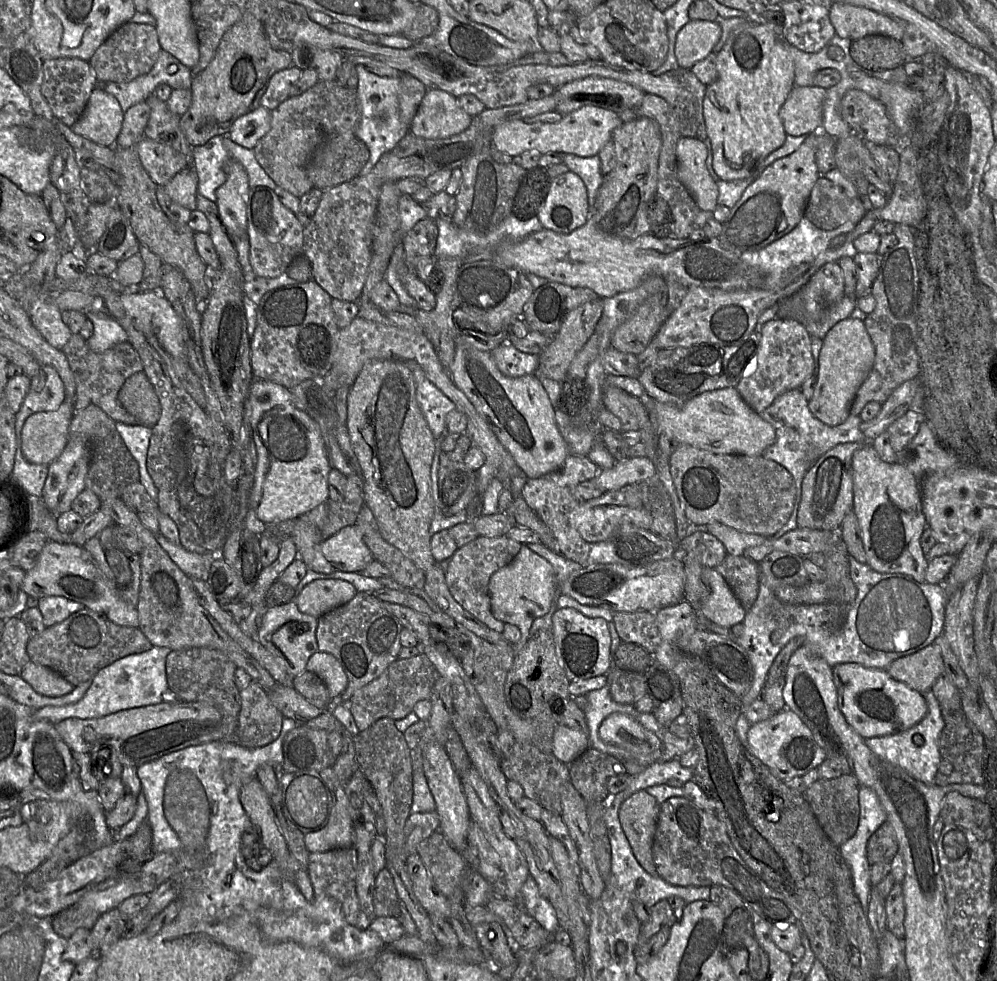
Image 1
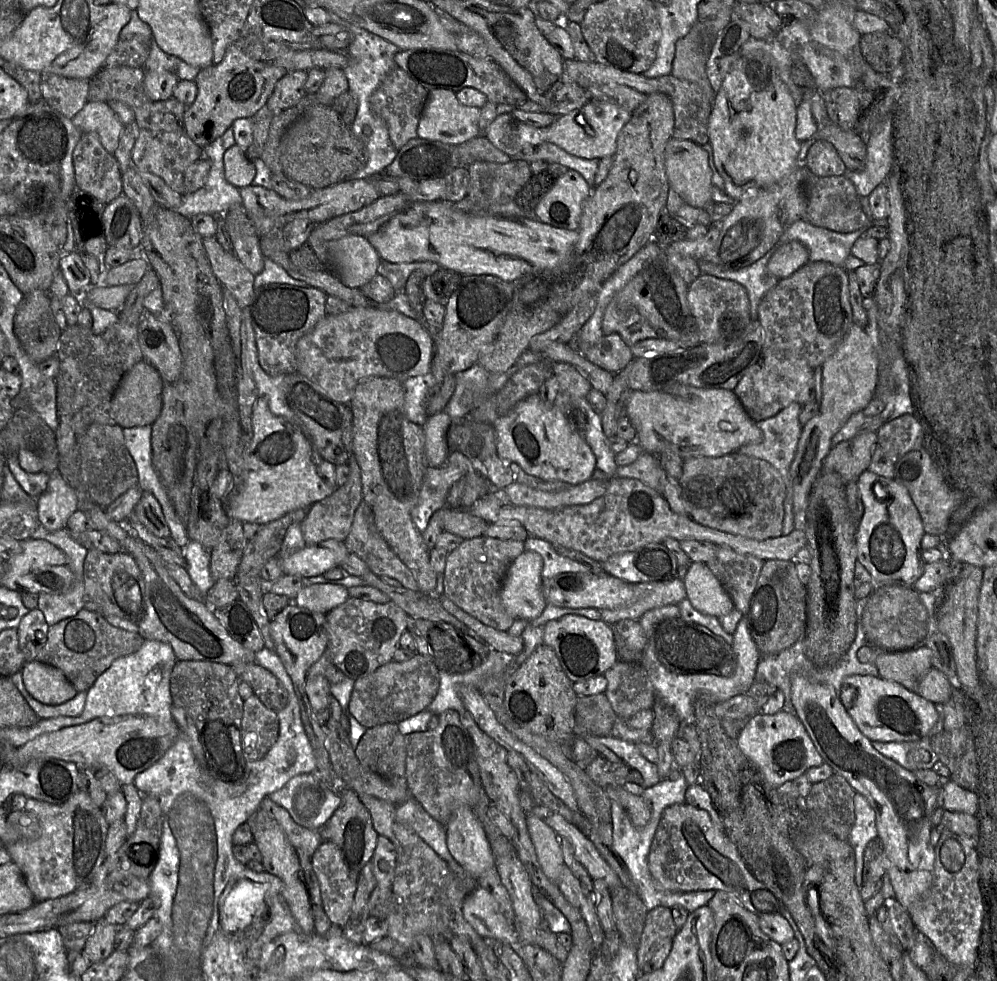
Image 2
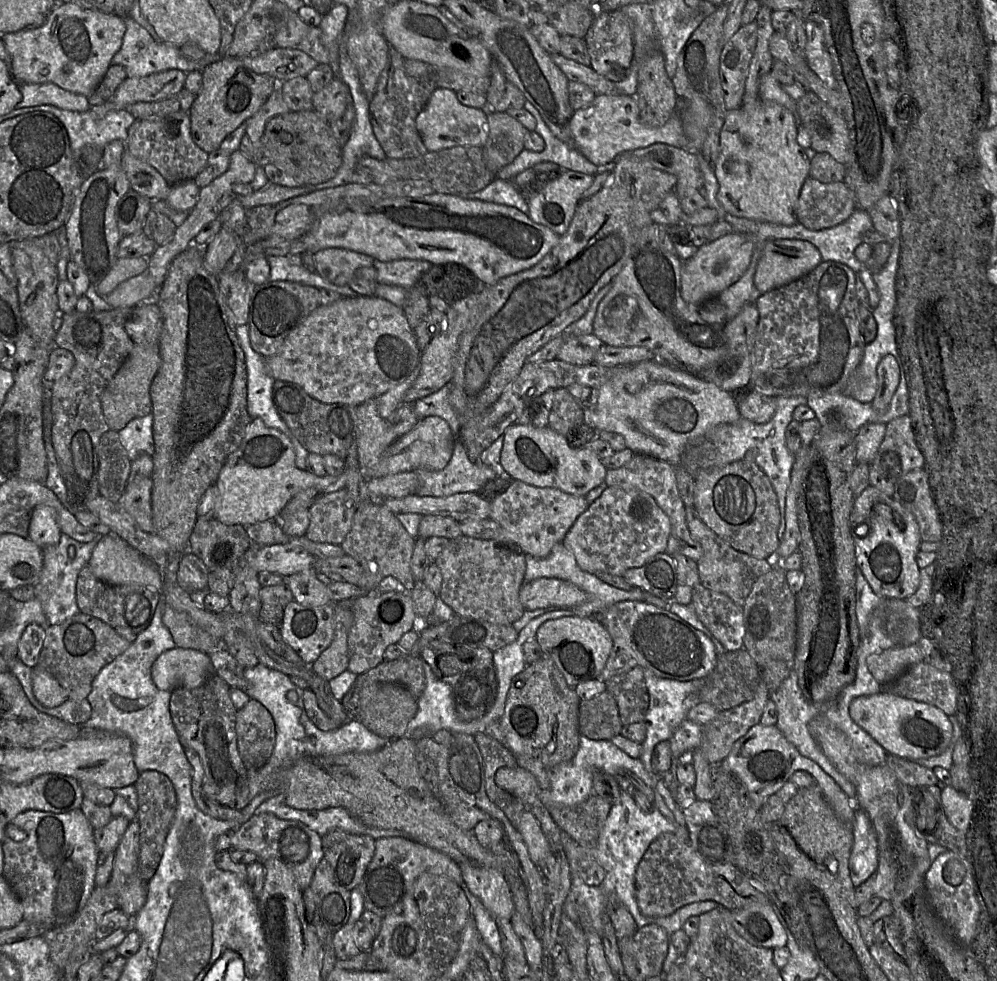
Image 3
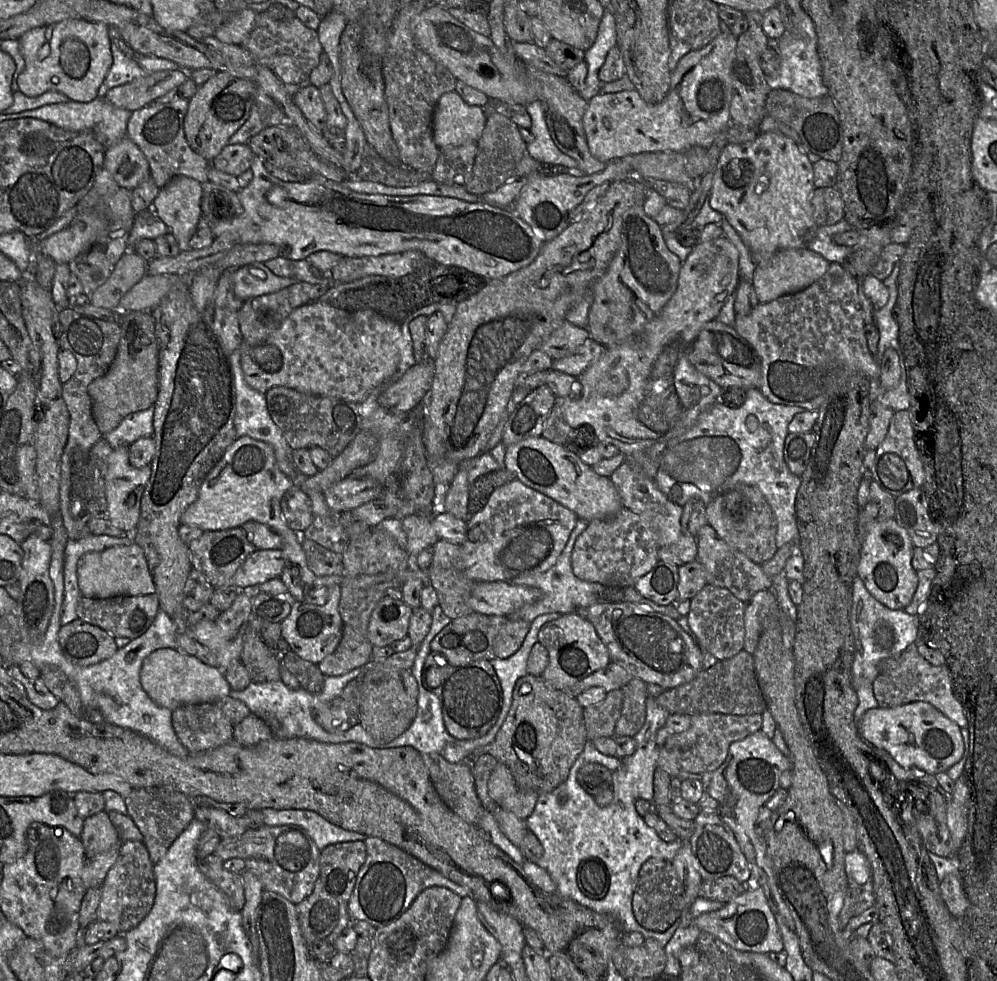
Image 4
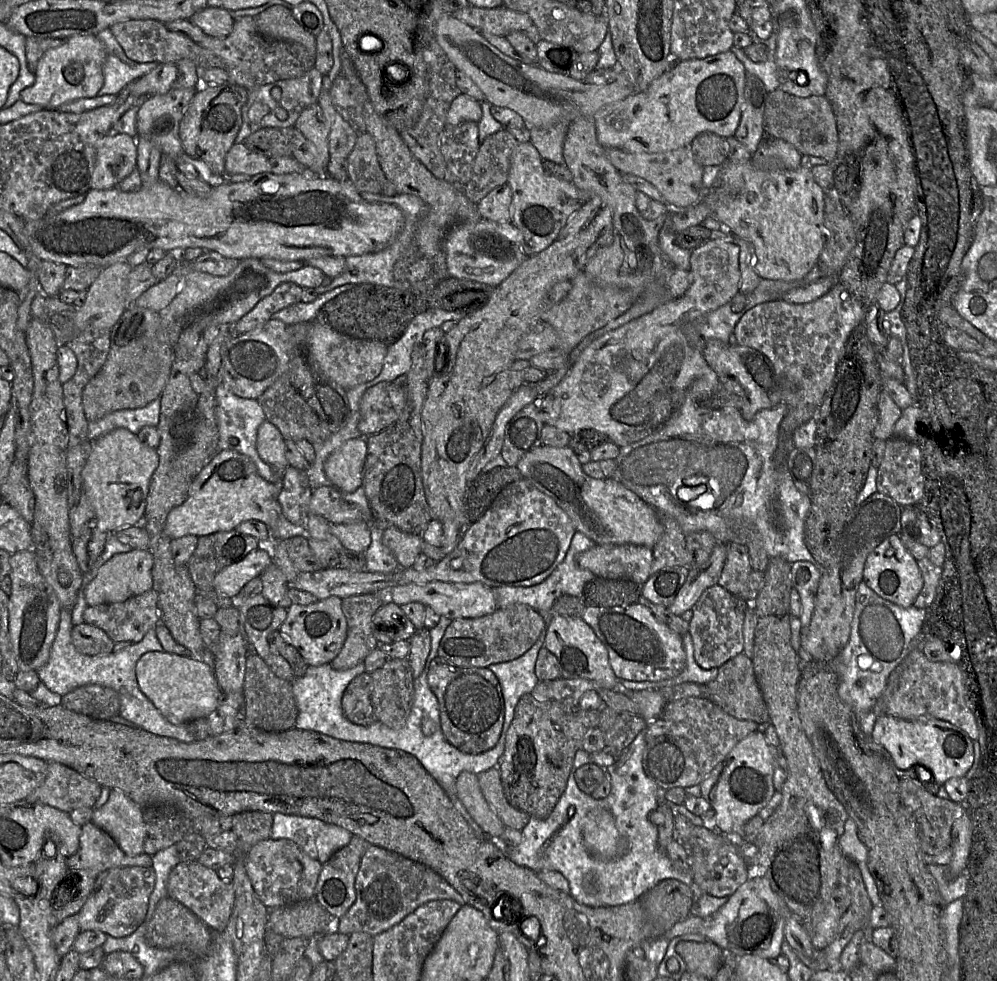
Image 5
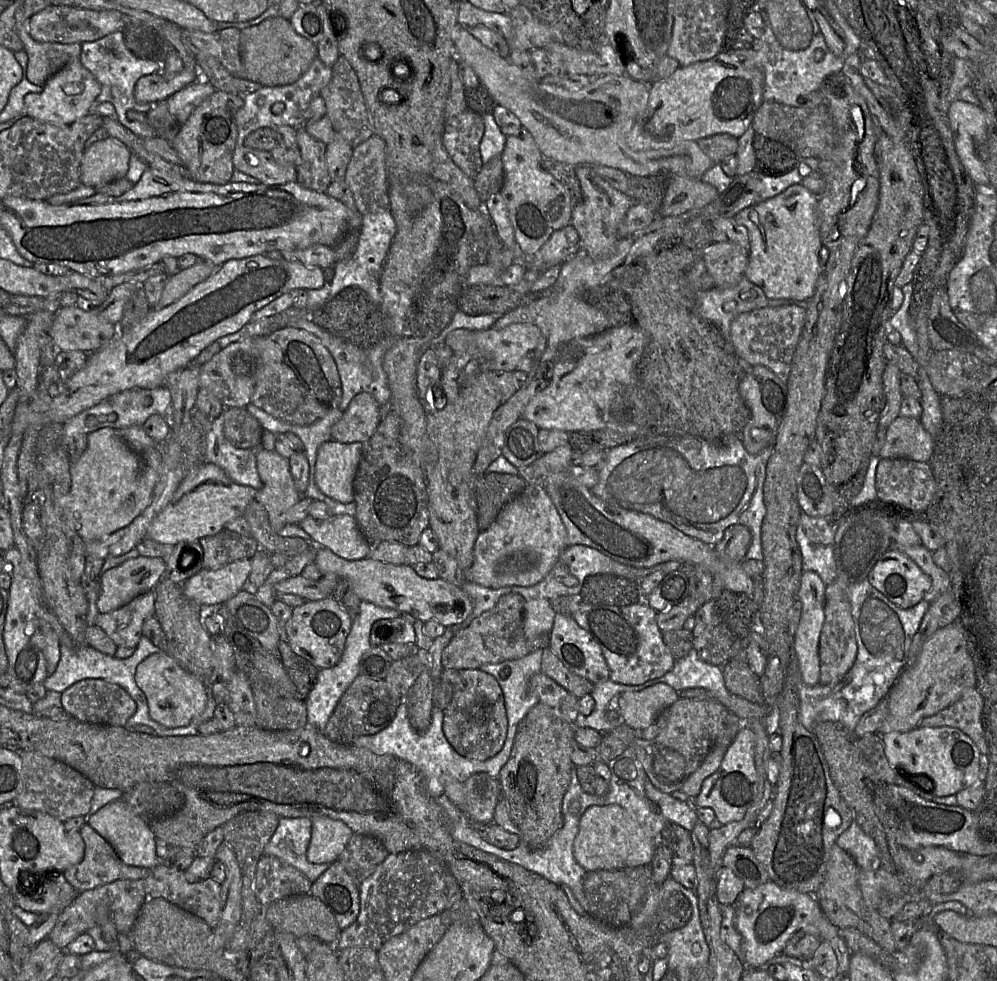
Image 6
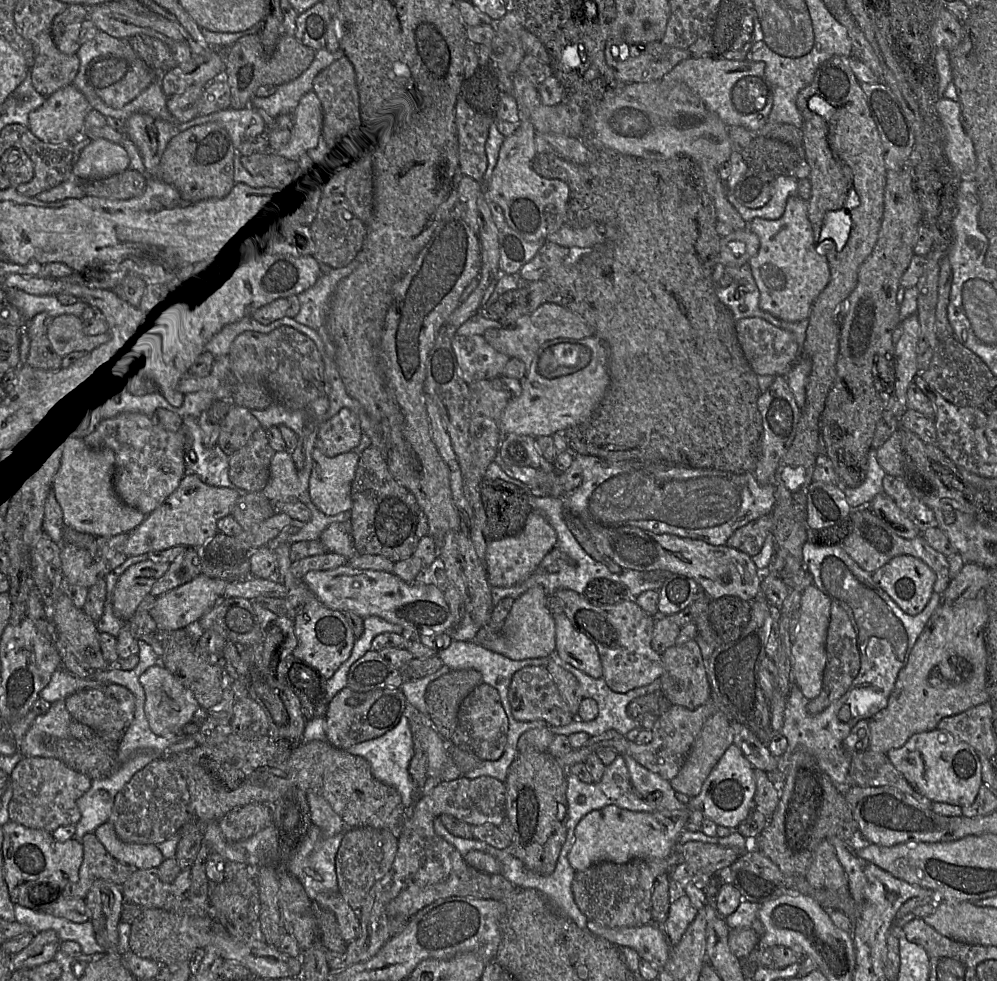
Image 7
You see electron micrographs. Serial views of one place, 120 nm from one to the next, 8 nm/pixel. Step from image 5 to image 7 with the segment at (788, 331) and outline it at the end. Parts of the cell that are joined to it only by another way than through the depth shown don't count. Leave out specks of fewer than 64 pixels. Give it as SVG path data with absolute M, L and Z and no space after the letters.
M759 317L742 318L735 322L737 340L756 375L787 376L800 356L794 336Z

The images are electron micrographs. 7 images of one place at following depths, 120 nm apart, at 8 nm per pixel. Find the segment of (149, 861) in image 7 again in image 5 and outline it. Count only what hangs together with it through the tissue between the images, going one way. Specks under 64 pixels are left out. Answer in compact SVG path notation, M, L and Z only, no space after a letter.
M110 789L108 801L94 809L91 822L108 833L128 856L143 854L147 831L142 808L122 790Z

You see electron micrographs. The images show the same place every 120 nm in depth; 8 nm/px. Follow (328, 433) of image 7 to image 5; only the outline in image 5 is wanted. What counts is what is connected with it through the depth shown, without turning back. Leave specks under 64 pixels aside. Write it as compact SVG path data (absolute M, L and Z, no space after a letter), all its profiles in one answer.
M405 376L394 382L381 382L367 389L360 400L358 430L363 437L394 424L406 404Z

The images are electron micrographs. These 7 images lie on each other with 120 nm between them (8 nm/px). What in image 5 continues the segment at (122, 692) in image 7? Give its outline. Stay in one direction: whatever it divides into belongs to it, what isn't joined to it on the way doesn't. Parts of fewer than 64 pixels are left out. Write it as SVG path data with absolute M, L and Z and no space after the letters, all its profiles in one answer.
M97 684L81 686L61 696L61 705L76 713L106 721L119 716L120 710L118 693Z

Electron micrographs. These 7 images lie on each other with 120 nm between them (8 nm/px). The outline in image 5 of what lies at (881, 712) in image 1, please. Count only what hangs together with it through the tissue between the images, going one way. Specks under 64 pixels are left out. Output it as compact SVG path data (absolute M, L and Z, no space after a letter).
M880 715L872 731L872 741L884 749L899 770L922 767L932 774L935 783L963 778L973 765L974 743L967 734L949 722L929 716L903 720Z

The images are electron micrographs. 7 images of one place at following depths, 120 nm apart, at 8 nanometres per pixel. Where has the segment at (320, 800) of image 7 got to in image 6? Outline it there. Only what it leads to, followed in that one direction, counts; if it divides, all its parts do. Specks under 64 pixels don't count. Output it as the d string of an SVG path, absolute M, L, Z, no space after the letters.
M325 816L312 817L312 834L307 850L310 863L336 861L354 832L342 821Z

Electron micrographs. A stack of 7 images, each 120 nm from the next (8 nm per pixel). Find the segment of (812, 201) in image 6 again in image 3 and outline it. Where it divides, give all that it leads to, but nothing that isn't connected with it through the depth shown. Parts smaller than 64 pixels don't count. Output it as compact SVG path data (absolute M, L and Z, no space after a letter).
M757 100L756 104L743 104L735 110L726 110L725 121L720 132L719 153L714 163L714 174L719 184L717 198L725 212L736 217L755 221L770 222L790 226L797 223L796 208L803 183L810 174L810 161L805 150L797 143L797 120L794 114L784 106L773 101Z

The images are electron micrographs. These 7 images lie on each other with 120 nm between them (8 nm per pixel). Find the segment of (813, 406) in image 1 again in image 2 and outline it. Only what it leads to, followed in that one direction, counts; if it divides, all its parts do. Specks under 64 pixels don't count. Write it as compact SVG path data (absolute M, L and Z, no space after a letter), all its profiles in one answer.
M853 324L834 353L822 364L822 399L818 413L803 427L789 473L793 491L793 514L796 530L806 527L806 508L812 485L823 460L832 448L833 435L849 417L863 410L873 398L878 379L879 358L865 329Z

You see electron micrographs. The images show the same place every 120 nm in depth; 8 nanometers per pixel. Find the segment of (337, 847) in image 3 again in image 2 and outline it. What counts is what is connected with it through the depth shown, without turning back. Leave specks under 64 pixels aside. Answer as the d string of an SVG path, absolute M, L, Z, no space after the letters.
M345 788L341 793L341 803L324 827L323 842L331 842L336 845L342 855L346 866L358 876L364 866L371 861L376 849L378 833L376 832L371 815L364 806L357 793Z

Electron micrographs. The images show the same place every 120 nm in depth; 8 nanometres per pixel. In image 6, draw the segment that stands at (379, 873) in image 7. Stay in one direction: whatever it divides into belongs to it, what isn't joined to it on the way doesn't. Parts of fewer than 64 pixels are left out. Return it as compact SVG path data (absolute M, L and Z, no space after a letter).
M354 833L337 860L360 885L388 855L388 850L378 838Z

